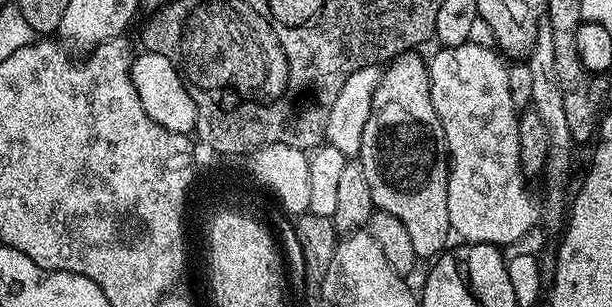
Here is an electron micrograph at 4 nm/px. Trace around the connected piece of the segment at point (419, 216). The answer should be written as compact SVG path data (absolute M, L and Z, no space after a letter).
M418 53L397 55L381 72L378 88L372 97L368 125L364 125L364 137L360 141L357 158L364 169L364 177L368 177L368 185L372 189L372 201L375 208L396 217L396 221L400 221L400 225L404 225L404 229L412 241L412 249L416 249L419 260L426 261L426 258L429 260L431 257L437 256L447 246L446 238L451 238L452 235L448 221L450 168L444 129L440 125L440 117L436 117L436 109L432 105L430 69L427 60L421 59Z

